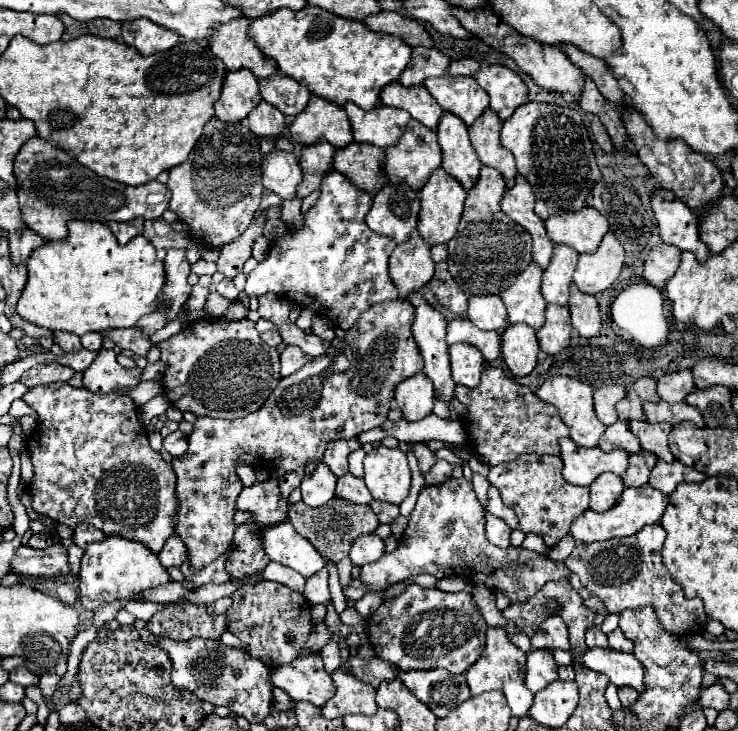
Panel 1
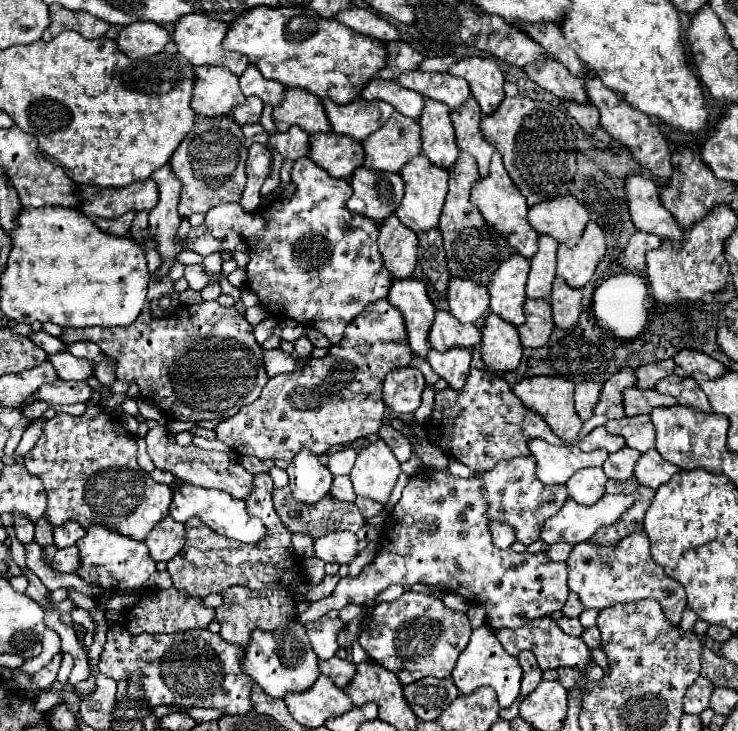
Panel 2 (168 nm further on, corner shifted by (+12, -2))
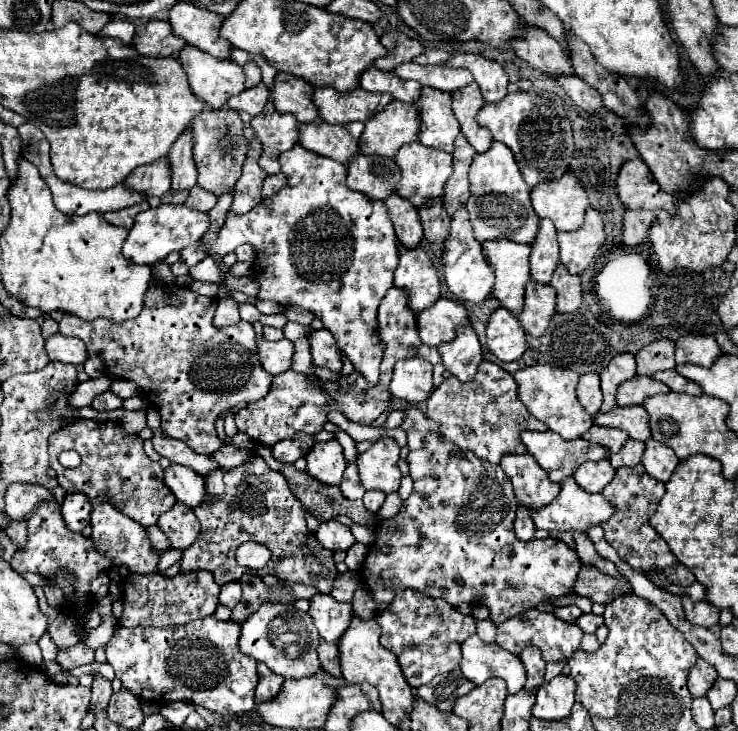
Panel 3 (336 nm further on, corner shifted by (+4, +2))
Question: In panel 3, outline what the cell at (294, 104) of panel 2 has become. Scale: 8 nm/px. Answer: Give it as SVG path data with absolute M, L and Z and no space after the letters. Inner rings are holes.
M276 73L274 85L270 89L274 107L280 113L290 113L298 123L316 121L316 105L312 105L314 87L304 79L290 73Z

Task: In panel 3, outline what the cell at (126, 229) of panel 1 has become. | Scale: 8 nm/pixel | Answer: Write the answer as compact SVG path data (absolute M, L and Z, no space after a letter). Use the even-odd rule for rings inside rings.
M146 201L134 205L134 207L128 207L124 211L110 211L110 213L104 213L102 217L110 223L110 225L116 225L116 227L124 227L124 229L132 229L134 225L134 217L140 213L140 211L146 211L150 205Z

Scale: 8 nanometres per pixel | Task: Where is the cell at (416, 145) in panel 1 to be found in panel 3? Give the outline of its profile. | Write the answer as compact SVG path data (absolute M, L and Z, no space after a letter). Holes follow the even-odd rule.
M392 101L386 105L384 111L376 113L370 121L366 121L366 129L364 133L360 135L358 139L358 147L362 153L366 155L384 155L384 157L394 157L396 151L406 145L408 141L416 141L416 133L418 133L418 127L420 125L420 119L418 119L418 113L416 113L416 107L412 103L400 103L400 101Z

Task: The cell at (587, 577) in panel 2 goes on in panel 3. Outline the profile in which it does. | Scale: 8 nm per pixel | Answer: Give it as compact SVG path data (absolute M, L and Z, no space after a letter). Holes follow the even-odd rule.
M596 567L582 569L578 573L578 579L574 583L574 591L582 597L588 597L592 603L610 603L618 595L626 595L632 591L628 583L616 581L604 573L600 573Z

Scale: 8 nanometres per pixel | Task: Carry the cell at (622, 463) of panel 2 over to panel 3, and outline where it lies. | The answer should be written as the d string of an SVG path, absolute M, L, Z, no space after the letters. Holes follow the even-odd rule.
M628 439L628 441L622 445L620 453L616 453L616 455L610 457L610 463L612 463L614 469L624 467L624 465L632 467L632 465L638 465L638 463L640 463L642 453L644 453L644 443L642 443L642 441Z

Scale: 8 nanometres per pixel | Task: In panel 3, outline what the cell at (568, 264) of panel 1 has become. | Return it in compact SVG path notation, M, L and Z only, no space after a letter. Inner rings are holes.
M542 219L538 235L532 243L530 253L530 275L538 283L550 283L552 273L558 265L558 241L556 241L556 229L552 221Z

